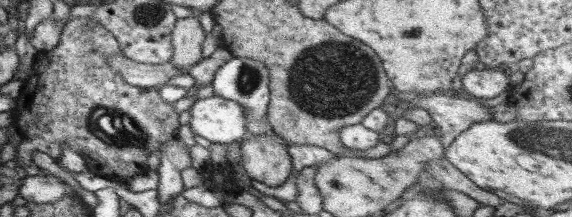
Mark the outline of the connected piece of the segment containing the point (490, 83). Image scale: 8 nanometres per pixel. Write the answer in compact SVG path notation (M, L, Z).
M498 68L471 69L461 79L462 92L480 99L491 99L509 89L508 78Z

